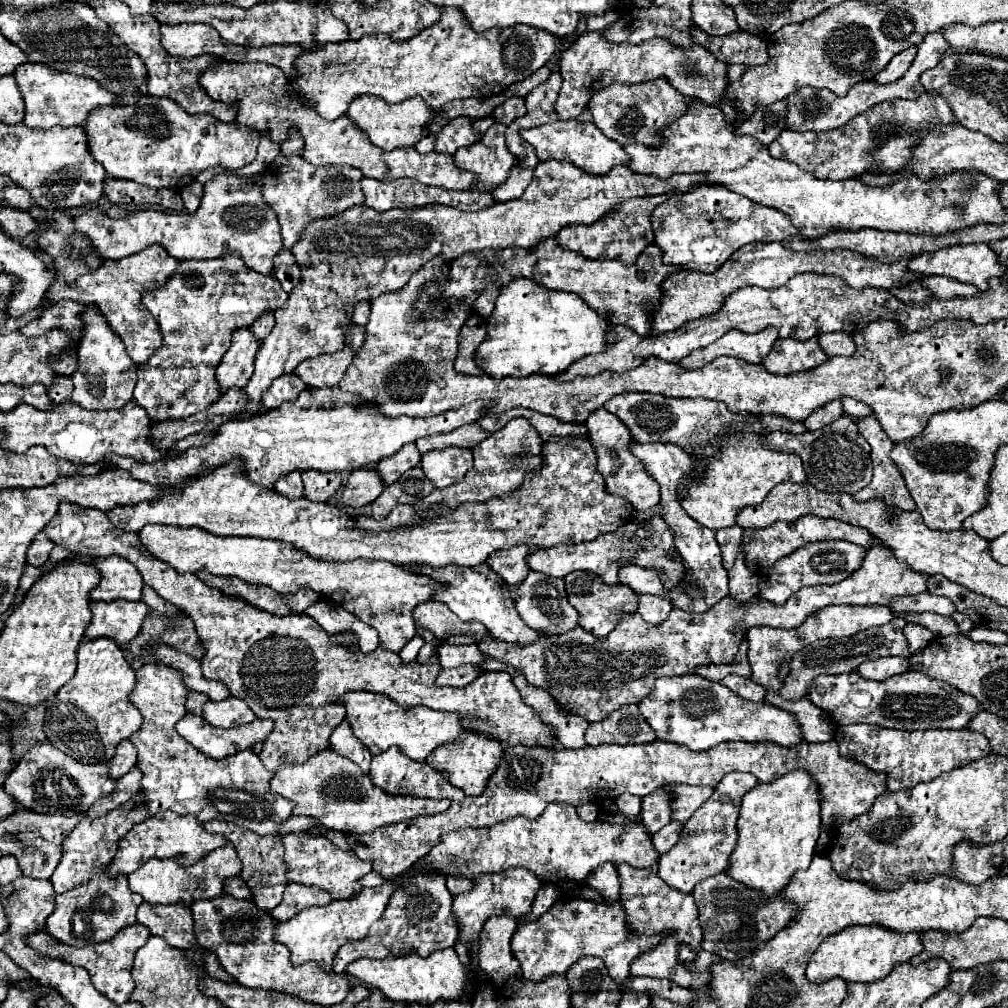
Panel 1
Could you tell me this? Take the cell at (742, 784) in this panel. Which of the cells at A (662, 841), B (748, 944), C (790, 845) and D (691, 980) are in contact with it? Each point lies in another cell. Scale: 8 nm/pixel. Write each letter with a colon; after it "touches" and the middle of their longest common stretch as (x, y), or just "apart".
A: touches (675, 843)
B: touches (705, 878)
C: touches (735, 825)
D: touches (667, 883)

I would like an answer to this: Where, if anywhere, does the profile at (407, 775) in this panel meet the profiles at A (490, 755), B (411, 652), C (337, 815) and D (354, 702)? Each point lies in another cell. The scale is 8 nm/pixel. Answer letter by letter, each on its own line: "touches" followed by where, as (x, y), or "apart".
A: touches (445, 777)
B: apart
C: touches (405, 795)
D: touches (402, 753)

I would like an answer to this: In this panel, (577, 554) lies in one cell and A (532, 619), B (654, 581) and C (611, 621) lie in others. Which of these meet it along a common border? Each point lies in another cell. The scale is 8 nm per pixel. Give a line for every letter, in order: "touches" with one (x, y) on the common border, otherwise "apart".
A: touches (546, 574)
B: touches (645, 568)
C: touches (595, 574)

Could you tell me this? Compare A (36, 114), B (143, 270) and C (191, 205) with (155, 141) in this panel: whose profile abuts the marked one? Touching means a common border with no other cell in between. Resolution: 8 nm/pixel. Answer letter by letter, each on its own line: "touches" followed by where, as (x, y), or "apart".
A: touches (94, 109)
B: apart
C: touches (187, 183)

